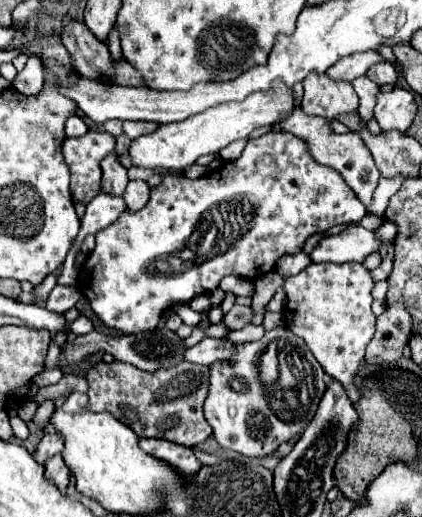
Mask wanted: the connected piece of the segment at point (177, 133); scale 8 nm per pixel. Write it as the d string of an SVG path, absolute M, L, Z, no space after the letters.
M277 84L273 92L255 92L247 96L243 102L229 102L207 108L207 112L199 112L197 116L189 116L177 124L161 124L153 134L139 136L131 142L129 154L135 166L143 168L169 168L169 170L185 170L195 164L195 160L203 154L217 154L227 144L249 138L249 134L261 126L275 126L277 122L291 116L295 108L295 92L285 88L285 84Z

